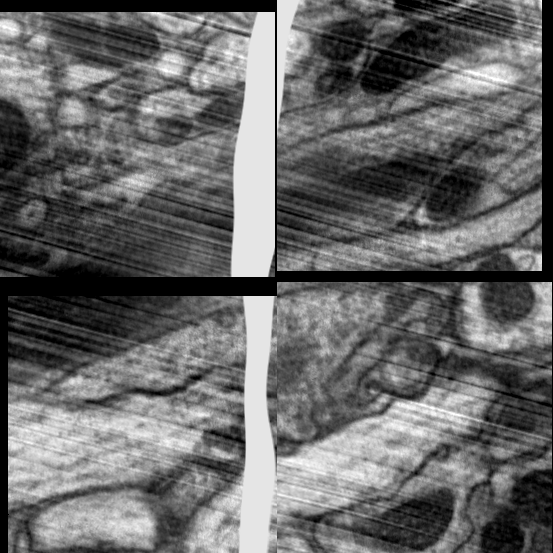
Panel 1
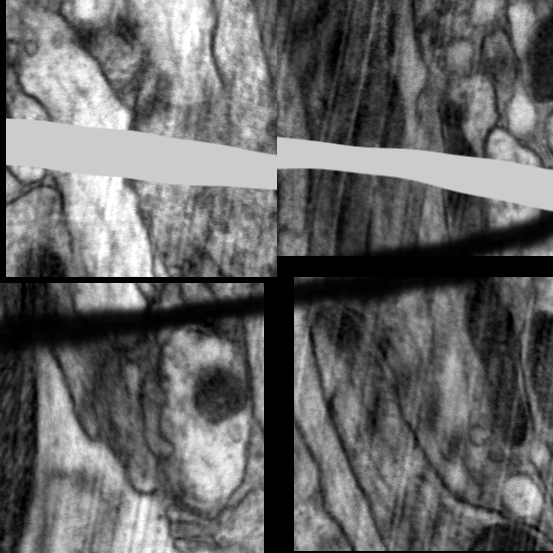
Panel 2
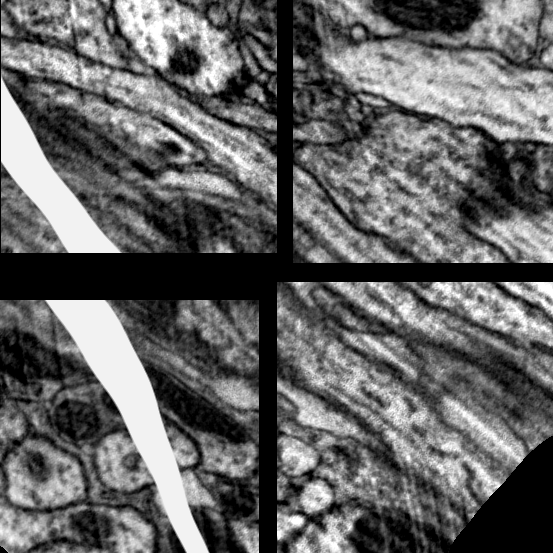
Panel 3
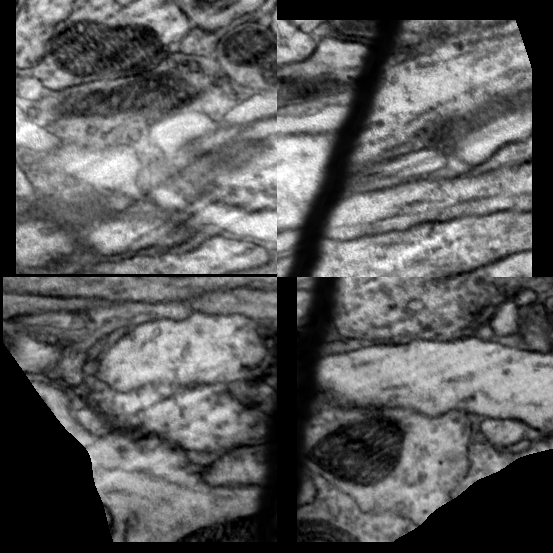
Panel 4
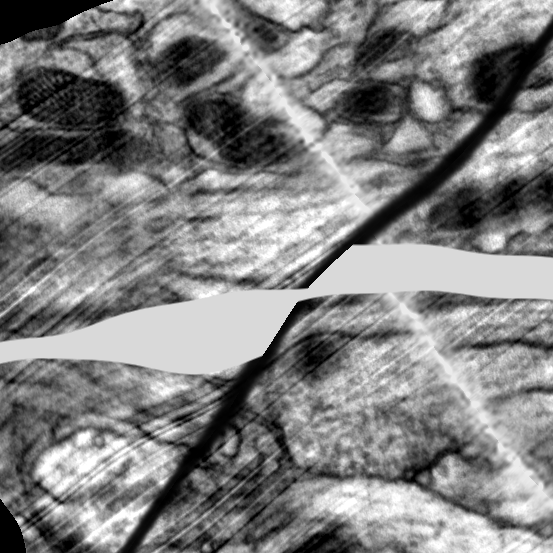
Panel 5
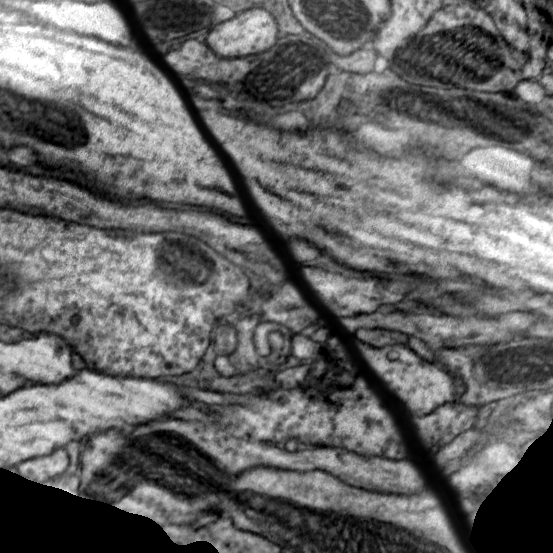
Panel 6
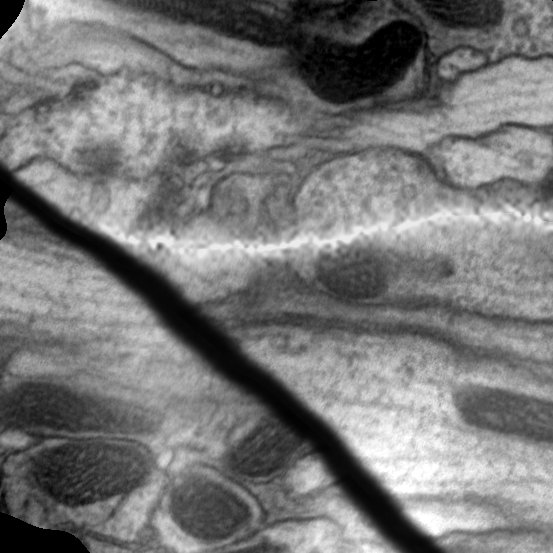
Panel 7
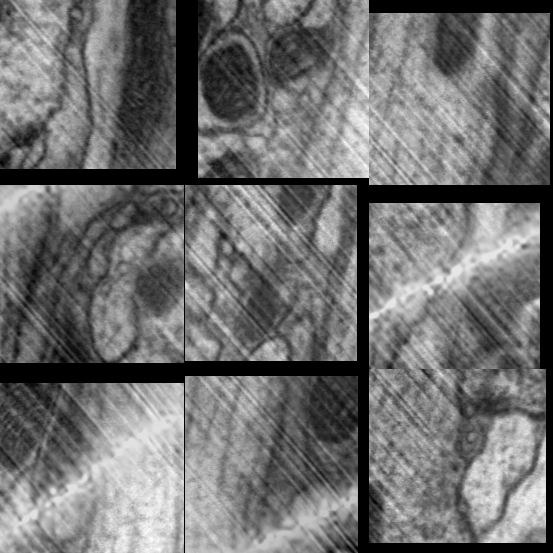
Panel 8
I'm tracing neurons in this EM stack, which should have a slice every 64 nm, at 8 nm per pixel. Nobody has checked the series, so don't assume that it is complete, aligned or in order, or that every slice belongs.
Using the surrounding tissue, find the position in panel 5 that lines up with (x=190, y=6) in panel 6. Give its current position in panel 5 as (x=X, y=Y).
(x=345, y=93)

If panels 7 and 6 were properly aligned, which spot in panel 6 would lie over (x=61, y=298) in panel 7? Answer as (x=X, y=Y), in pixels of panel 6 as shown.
(x=484, y=225)

